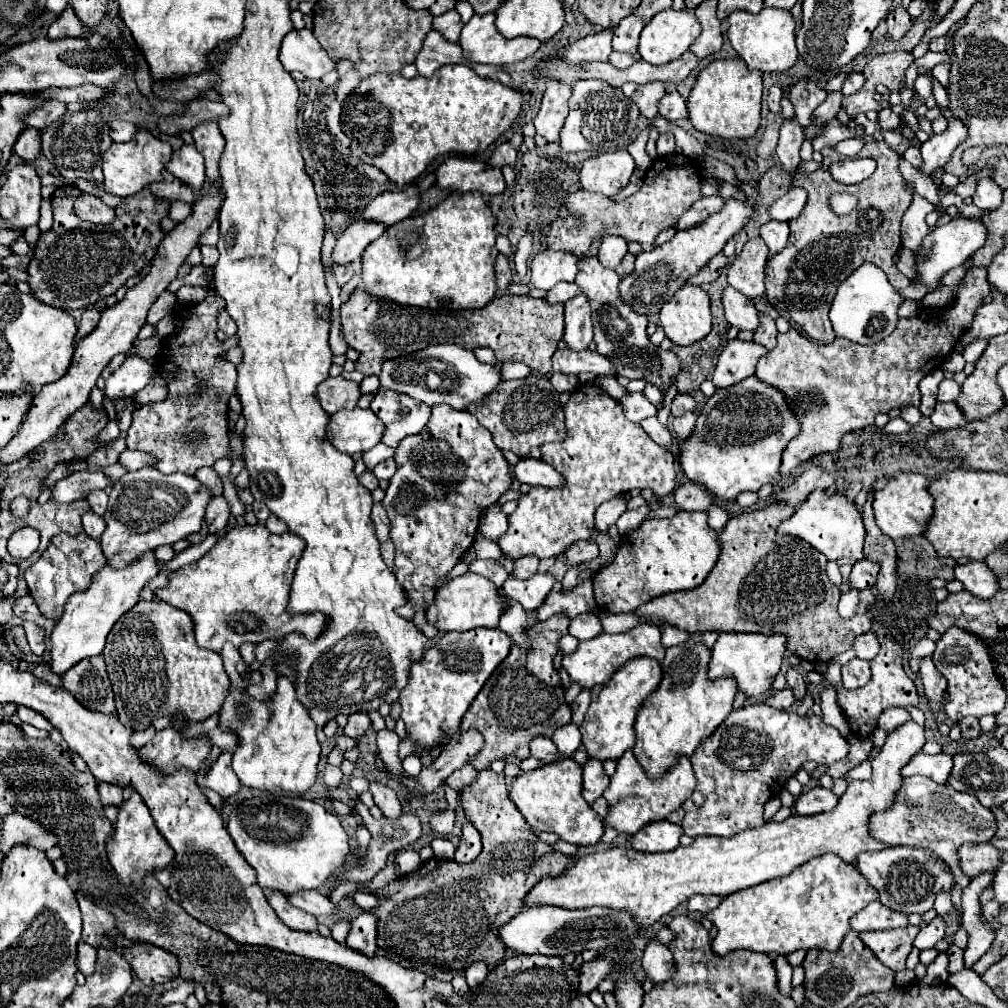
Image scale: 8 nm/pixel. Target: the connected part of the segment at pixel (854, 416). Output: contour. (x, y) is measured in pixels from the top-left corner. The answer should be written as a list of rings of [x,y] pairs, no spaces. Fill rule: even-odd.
[[[970,268],[950,306],[944,310],[922,308],[918,316],[902,318],[894,328],[894,334],[874,346],[858,346],[846,338],[836,338],[832,344],[824,346],[812,342],[794,328],[786,334],[778,334],[776,350],[760,358],[754,376],[780,390],[800,422],[800,432],[782,452],[780,476],[786,478],[794,468],[814,456],[836,452],[840,448],[840,438],[846,432],[872,426],[876,414],[906,404],[918,406],[918,382],[942,366],[952,352],[950,340],[956,340],[956,334],[966,330],[982,304],[982,298],[988,294],[986,268]]]

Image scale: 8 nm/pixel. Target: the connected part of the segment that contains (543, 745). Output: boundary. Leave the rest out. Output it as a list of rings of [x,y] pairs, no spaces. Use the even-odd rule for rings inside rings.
[[[538,736],[534,738],[534,742],[530,742],[530,756],[534,756],[536,760],[544,762],[544,764],[552,764],[558,760],[558,750],[554,746],[554,742],[546,736]]]

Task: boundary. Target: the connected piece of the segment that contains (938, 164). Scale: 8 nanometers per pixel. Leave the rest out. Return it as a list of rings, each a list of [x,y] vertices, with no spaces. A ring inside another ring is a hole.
[[[946,110],[946,120],[948,120],[948,128],[944,134],[934,134],[932,138],[928,138],[922,146],[920,146],[920,154],[922,154],[922,164],[918,166],[918,170],[924,176],[932,176],[938,168],[942,168],[954,148],[962,142],[962,138],[966,138],[966,126],[962,122],[958,122],[958,118],[952,118],[950,110]]]

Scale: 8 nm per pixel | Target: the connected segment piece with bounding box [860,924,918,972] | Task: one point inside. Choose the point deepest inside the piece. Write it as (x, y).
(891, 947)

